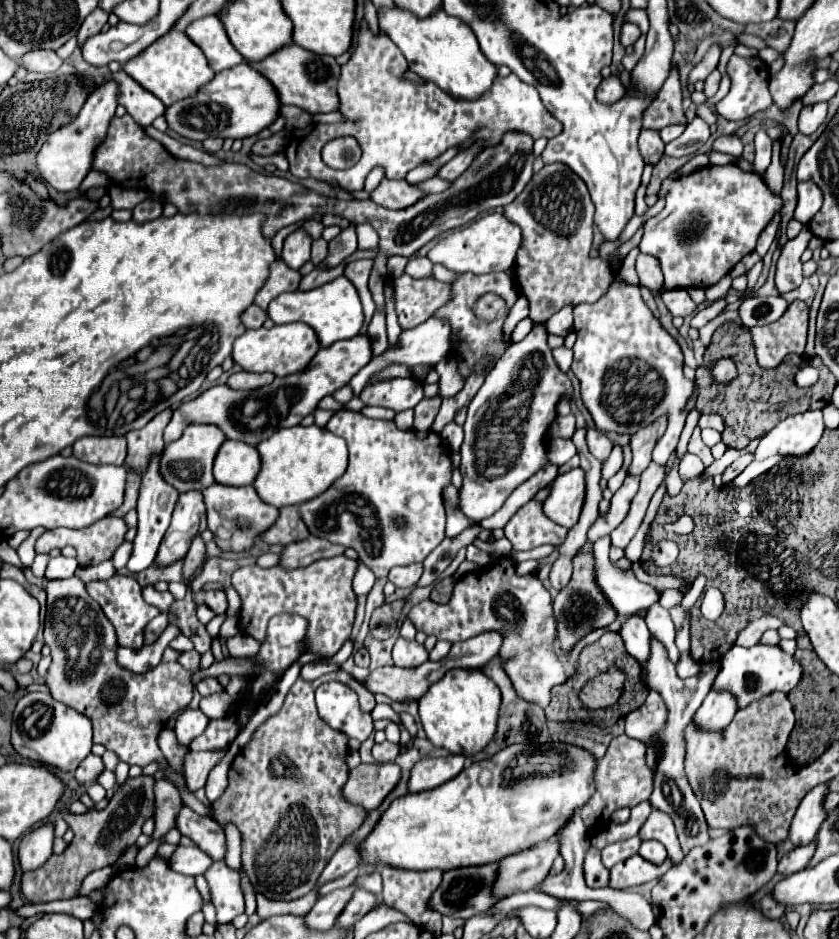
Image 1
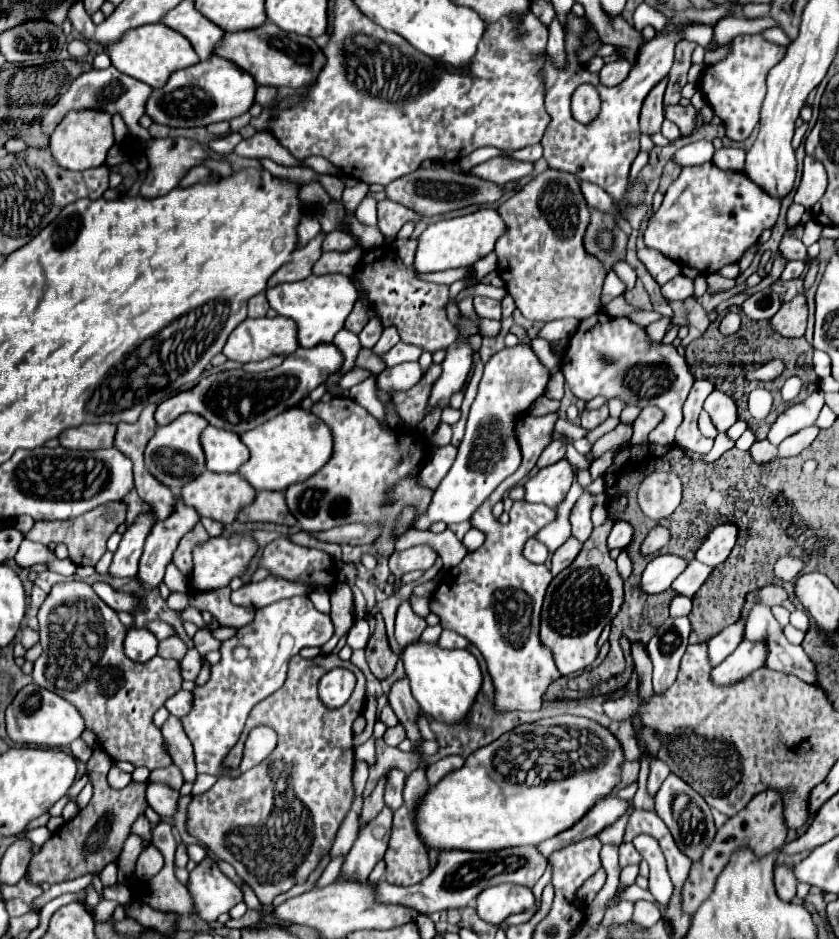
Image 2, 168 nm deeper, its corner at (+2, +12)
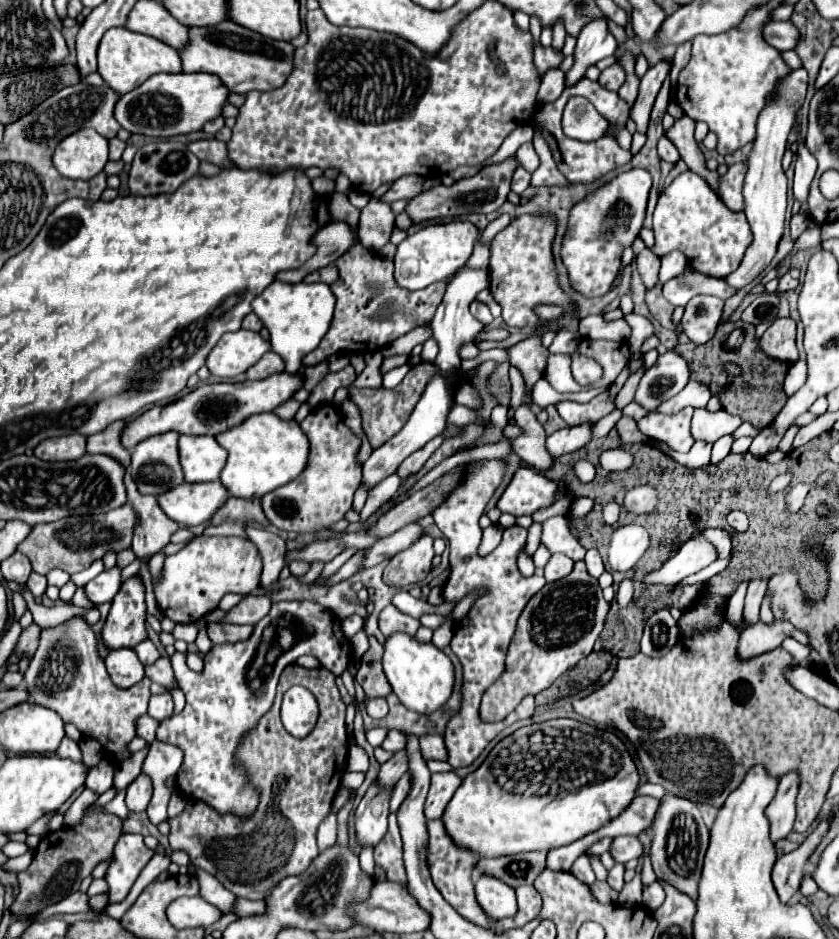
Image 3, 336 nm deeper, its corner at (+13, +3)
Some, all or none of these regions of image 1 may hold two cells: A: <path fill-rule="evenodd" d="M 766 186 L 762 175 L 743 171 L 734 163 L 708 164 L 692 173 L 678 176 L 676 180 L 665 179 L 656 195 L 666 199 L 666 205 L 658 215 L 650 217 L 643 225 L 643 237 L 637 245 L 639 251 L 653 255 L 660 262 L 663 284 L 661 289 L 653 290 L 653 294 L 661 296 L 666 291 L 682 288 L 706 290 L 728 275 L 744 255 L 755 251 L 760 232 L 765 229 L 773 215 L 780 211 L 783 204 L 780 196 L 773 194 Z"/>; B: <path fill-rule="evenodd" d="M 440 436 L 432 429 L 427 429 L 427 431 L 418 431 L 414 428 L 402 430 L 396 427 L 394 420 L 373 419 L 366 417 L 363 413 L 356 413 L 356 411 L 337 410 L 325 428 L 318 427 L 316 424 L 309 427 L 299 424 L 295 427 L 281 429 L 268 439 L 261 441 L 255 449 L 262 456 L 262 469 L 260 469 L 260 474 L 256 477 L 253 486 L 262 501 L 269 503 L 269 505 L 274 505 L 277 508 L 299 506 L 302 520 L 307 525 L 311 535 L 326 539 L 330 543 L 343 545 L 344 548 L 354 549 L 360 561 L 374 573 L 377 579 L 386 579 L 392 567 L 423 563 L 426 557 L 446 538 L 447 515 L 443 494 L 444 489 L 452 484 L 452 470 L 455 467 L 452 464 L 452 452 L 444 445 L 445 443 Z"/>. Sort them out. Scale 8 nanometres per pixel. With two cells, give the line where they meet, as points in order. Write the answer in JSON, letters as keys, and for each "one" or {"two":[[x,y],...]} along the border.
{"A":"one","B":{"two":[[324,428],[337,434],[345,443],[348,452],[347,467],[326,490],[298,505]]}}

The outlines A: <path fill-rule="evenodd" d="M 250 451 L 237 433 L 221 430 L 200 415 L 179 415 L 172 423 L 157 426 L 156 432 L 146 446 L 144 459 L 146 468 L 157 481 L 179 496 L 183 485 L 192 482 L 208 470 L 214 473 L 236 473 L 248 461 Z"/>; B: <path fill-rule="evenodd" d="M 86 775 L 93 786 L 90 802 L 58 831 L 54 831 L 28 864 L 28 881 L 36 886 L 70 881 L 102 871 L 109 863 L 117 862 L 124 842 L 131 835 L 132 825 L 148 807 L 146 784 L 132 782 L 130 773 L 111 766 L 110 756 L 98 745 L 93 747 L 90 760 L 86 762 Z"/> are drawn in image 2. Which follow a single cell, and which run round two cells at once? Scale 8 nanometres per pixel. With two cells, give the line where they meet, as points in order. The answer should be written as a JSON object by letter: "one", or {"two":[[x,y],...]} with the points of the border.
{"A":{"two":[[208,426],[199,435],[199,444],[203,450],[206,469]]},"B":{"two":[[111,766],[108,769],[105,780],[113,788],[118,789],[131,782]]}}

